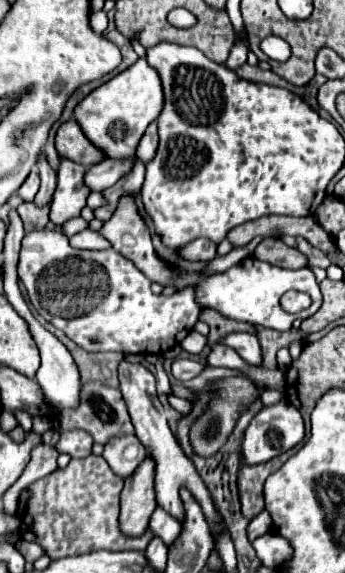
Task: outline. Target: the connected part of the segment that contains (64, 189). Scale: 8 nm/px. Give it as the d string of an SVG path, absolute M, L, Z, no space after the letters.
M62 160L58 168L58 186L50 204L50 222L56 226L80 216L80 210L86 206L86 196L90 194L88 186L82 182L84 166L70 160Z

